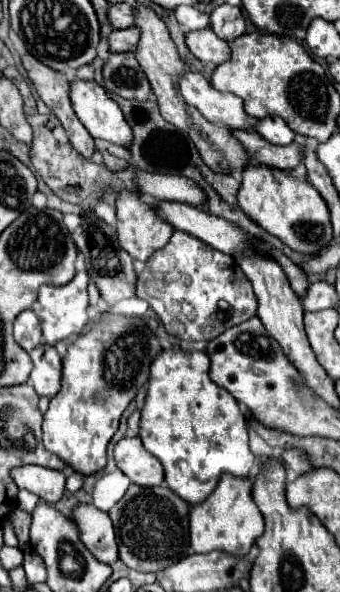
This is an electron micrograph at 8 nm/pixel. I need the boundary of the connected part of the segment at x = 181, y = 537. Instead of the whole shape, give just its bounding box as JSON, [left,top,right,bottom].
[110,485,190,573]

